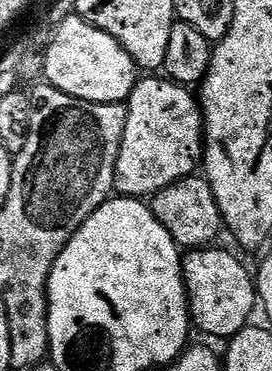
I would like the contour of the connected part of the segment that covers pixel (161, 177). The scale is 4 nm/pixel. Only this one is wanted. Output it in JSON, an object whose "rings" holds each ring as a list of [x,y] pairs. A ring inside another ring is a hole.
{"rings":[[[143,77],[138,80],[127,99],[127,124],[123,140],[119,146],[119,156],[115,166],[113,186],[123,197],[150,197],[161,189],[173,185],[182,179],[190,179],[200,170],[203,161],[205,130],[203,127],[203,109],[198,98],[190,95],[188,88],[170,78]]]}

